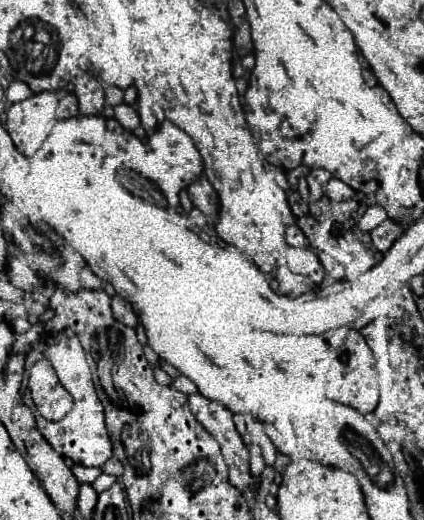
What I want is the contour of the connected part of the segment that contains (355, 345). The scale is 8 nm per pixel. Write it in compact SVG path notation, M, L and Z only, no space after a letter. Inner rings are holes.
M356 330L348 332L342 348L338 350L338 360L342 362L342 372L326 384L326 396L334 402L356 408L362 414L374 412L374 408L378 404L378 384L376 384L376 372L374 372L374 358L372 358L372 352L368 350L368 346L364 344L362 336Z

